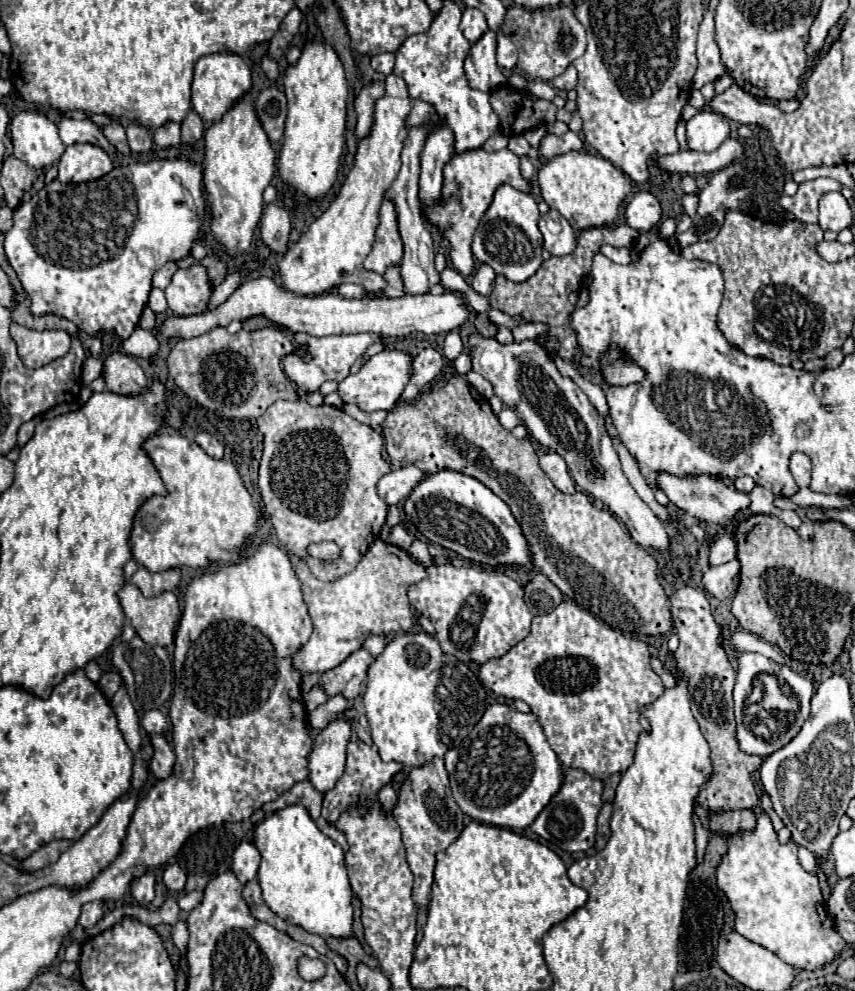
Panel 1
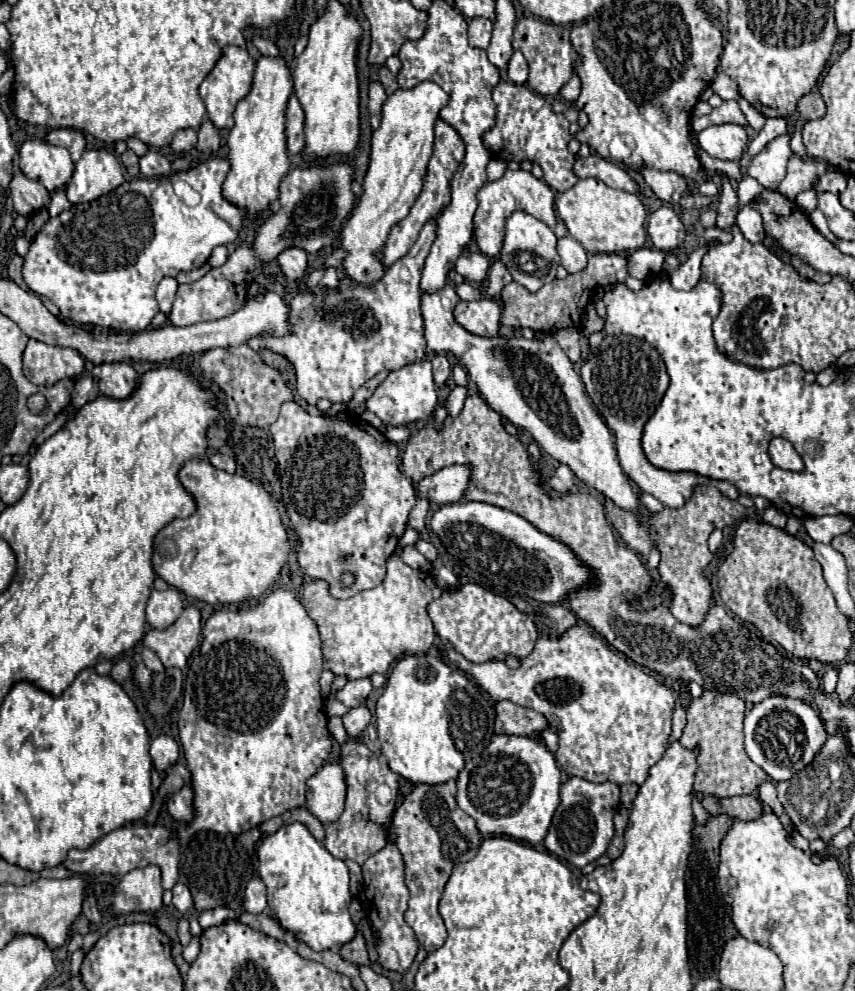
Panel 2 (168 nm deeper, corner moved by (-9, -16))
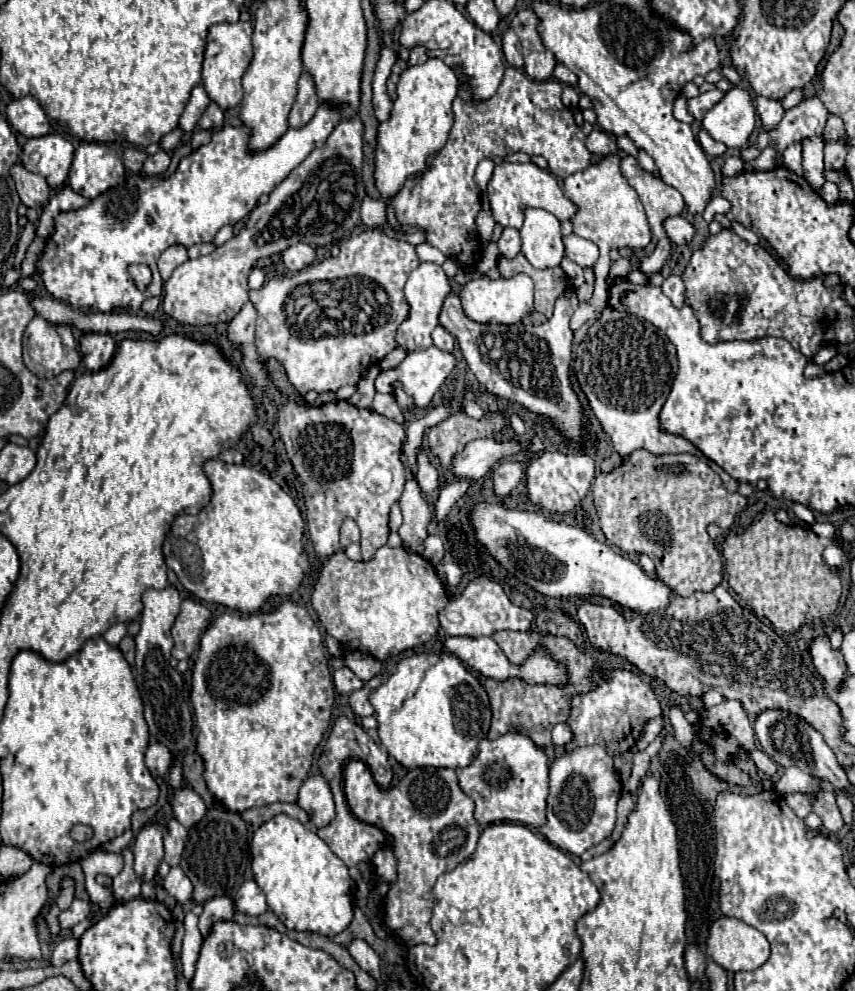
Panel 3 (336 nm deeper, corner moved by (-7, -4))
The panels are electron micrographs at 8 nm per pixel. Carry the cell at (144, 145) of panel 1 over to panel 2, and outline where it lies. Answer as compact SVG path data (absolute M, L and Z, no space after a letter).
M148 150L148 154L144 154L140 158L140 172L146 176L146 178L152 178L152 176L166 176L172 172L172 166L170 162L156 150Z

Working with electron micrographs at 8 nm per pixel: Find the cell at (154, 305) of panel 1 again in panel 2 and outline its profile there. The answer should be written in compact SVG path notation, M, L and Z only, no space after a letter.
M164 278L158 284L156 300L158 300L160 312L164 312L164 314L170 314L172 312L172 302L174 302L174 296L176 296L176 288L178 288L178 282L174 278Z

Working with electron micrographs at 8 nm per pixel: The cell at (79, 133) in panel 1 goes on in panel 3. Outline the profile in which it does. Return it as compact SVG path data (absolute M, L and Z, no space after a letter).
M32 96L16 98L6 106L6 116L10 126L24 134L26 138L34 136L46 136L52 132L50 120L44 114L44 110L38 106L38 100Z

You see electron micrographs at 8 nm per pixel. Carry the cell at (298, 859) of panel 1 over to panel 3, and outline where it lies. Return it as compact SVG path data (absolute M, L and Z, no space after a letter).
M278 814L254 832L250 852L254 880L266 894L268 908L286 928L328 938L348 928L352 920L352 878L348 866L316 832L286 814Z

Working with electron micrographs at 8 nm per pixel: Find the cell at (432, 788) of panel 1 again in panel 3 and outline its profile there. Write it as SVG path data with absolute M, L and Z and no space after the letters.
M348 760L342 774L352 814L366 824L380 826L394 840L398 878L386 892L386 926L408 946L432 946L436 936L430 928L434 906L430 892L440 874L454 870L476 850L480 826L472 816L474 802L460 790L456 772L450 768L412 768L392 788L378 788L362 760Z

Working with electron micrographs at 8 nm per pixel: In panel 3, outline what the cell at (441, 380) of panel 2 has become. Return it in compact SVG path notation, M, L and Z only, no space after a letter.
M440 324L432 332L432 340L434 340L434 346L438 346L442 350L452 350L454 348L454 336L450 336L450 332L446 332L446 328L442 328Z

